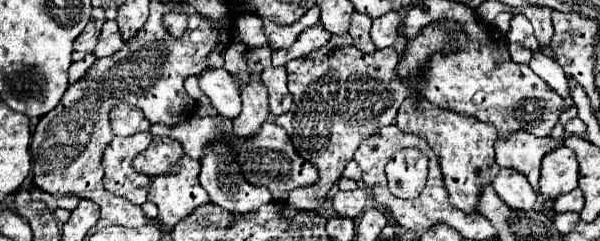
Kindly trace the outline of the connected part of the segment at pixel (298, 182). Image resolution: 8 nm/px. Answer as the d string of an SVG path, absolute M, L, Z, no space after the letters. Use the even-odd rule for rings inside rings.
M266 121L262 125L262 131L258 137L248 139L246 143L234 143L234 155L236 155L244 175L248 177L248 181L252 185L258 185L258 187L260 185L268 187L274 199L280 199L282 193L288 193L296 187L314 185L314 181L318 179L318 171L314 169L314 165L310 165L308 161L302 161L298 157L298 153L292 147L290 137L276 123Z

